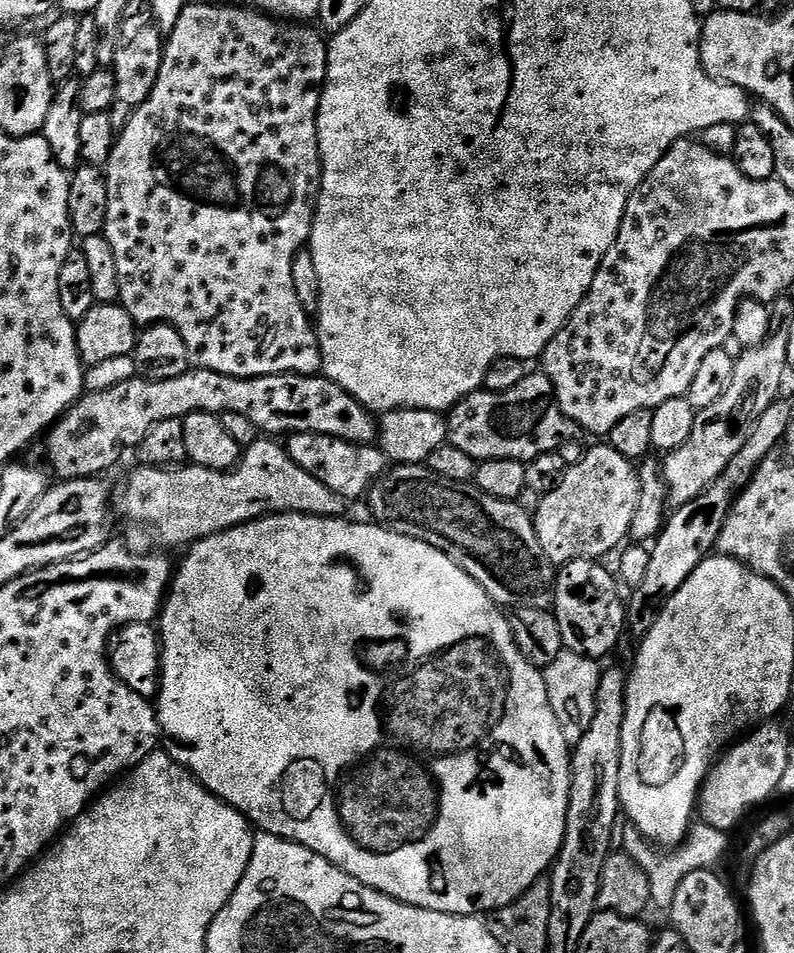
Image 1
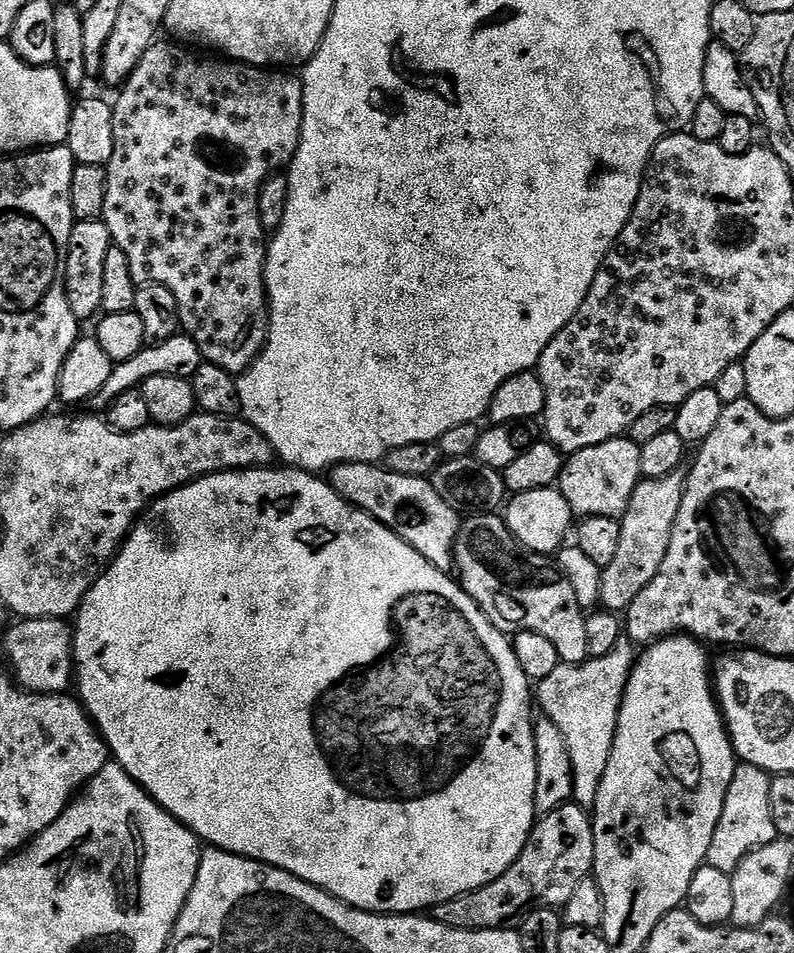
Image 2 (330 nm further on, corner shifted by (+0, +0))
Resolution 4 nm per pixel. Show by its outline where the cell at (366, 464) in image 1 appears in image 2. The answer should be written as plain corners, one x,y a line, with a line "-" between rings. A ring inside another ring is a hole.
350,462
349,464
338,464
330,472
330,483
334,491
346,501
360,508
367,516
373,516
380,524
390,529
398,538
402,538
426,562
433,564
439,572
451,573
454,568
454,549
456,539
460,533
462,523
461,513
455,512
442,498
438,498
438,490
434,490
431,479
414,478
406,474
394,474
380,464
363,464
362,462

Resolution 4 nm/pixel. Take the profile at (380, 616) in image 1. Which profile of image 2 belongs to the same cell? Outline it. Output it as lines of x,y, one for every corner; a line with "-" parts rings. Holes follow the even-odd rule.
269,466
269,467
266,467
266,468
238,468
238,469
236,469
236,471
234,471
234,472
215,472
215,473
214,473
214,474
210,474
210,475
209,475
209,476
199,476
199,478
198,478
198,479
196,479
196,480
192,480
192,481
191,481
191,482
189,482
189,483
188,483
188,484
184,484
184,485
183,485
183,486
182,486
182,487
180,487
180,488
175,488
175,490
174,490
174,491
173,491
173,492
167,492
167,493
166,493
166,495
165,495
165,496
162,496
162,497
160,497
160,499
159,499
159,500
153,500
153,501
152,501
152,503
151,503
151,504
149,504
149,505
148,505
148,507
147,507
147,508
145,508
145,509
144,509
144,511
143,511
143,513
142,513
142,515
141,515
141,517
140,517
140,519
139,519
139,520
137,520
137,521
136,521
136,523
135,523
135,524
133,524
133,526
132,526
132,530
131,530
131,532
129,532
129,534
128,534
128,537
127,537
127,538
125,538
125,540
124,540
124,543
123,543
123,544
121,544
121,546
120,546
120,551
119,551
119,552
117,552
117,553
116,553
116,556
115,556
115,557
114,557
114,558
113,558
113,560
112,560
112,562
111,562
111,564
109,564
109,565
108,565
108,567
107,567
107,568
105,568
105,569
104,569
104,571
103,571
103,572
101,572
101,573
100,573
100,576
99,576
99,578
97,578
97,580
96,580
96,581
95,581
95,582
94,582
94,586
93,586
93,587
92,587
92,589
90,589
90,590
89,590
89,592
88,592
88,593
87,593
87,594
86,594
86,598
85,598
85,599
84,599
84,601
82,601
82,603
80,603
80,606
79,606
79,608
77,608
77,609
76,609
76,611
75,611
75,613
74,613
74,631
73,631
73,633
72,633
72,655
73,655
73,657
74,657
74,692
75,692
75,695
76,695
76,696
77,696
77,697
78,697
78,699
79,699
79,701
80,701
80,703
81,703
81,704
83,704
83,706
84,706
84,709
85,709
85,710
86,710
86,711
88,711
88,714
89,714
89,716
91,716
91,717
92,717
92,723
93,723
93,724
95,724
95,726
96,726
96,729
97,729
97,730
99,730
99,731
100,731
100,735
101,735
101,736
103,736
103,738
104,738
104,740
105,740
105,742
107,742
107,744
108,744
108,751
109,751
109,753
110,753
110,756
111,756
111,759
112,759
112,760
113,760
113,761
115,761
115,763
118,763
118,764
120,764
120,765
121,765
121,766
122,766
122,770
126,770
126,774
130,774
130,778
134,778
134,782
138,782
138,783
139,783
139,784
140,784
140,785
141,785
141,786
142,786
142,787
143,787
143,788
144,788
144,789
146,789
146,791
148,791
148,794
149,794
149,796
151,796
151,797
152,797
152,799
154,799
154,800
157,800
157,802
158,802
158,803
159,803
159,804
160,804
160,805
161,805
161,806
163,806
163,807
164,807
164,808
165,808
165,810
167,810
167,812
169,812
169,814
170,814
170,815
171,815
171,816
172,816
172,817
174,817
174,819
176,819
176,820
177,820
177,821
178,821
178,822
182,822
182,823
183,823
183,824
184,824
184,825
186,825
186,826
187,826
187,827
188,827
188,829
189,829
189,830
190,830
190,831
192,831
192,833
194,833
194,835
195,835
195,836
196,836
196,838
197,838
197,840
199,840
199,841
201,841
201,842
203,842
203,843
204,843
204,844
205,844
205,845
208,845
208,846
211,846
211,847
214,847
214,848
220,848
220,849
222,849
222,851
224,851
224,852
229,852
229,853
230,853
230,854
238,854
238,855
239,855
239,856
245,856
245,857
246,857
246,858
250,858
250,859
251,859
251,860
261,860
261,861
262,861
262,863
264,863
264,864
269,864
269,865
270,865
270,866
274,866
274,867
275,867
275,868
281,868
281,869
282,869
282,870
286,870
286,871
287,871
287,872
289,872
289,873
290,873
290,874
294,874
294,875
295,875
295,876
297,876
297,877
298,877
298,878
302,878
302,879
303,879
303,880
305,880
305,881
306,881
306,882
310,882
310,883
311,883
311,884
313,884
313,885
314,885
314,886
318,886
318,887
319,887
319,888
320,888
320,889
322,889
322,891
324,891
324,892
329,892
329,893
330,893
330,895
332,895
332,896
333,896
333,897
334,897
334,898
338,898
338,899
339,899
339,900
341,900
341,901
342,901
342,902
346,902
346,903
347,903
347,904
348,904
348,905
349,905
349,906
351,906
351,907
352,907
352,908
361,908
361,909
362,909
362,911
364,911
364,912
378,912
378,913
381,913
381,914
420,914
420,913
423,913
423,912
424,912
424,911
425,911
425,910
431,910
431,909
433,909
433,908
435,908
435,907
436,907
436,905
437,905
437,904
441,904
441,903
442,903
442,902
450,902
450,898
458,898
458,897
459,897
459,896
461,896
461,895
462,895
462,894
466,894
466,893
467,893
467,892
473,892
473,891
474,891
474,890
478,890
478,889
479,889
479,888
481,888
481,887
482,887
482,886
486,886
486,885
487,885
487,884
489,884
489,883
490,883
490,882
494,882
494,878
502,878
502,874
506,874
506,870
510,870
510,866
514,866
514,862
515,862
515,861
516,861
516,859
517,859
517,858
518,858
518,854
522,854
522,850
523,850
523,849
524,849
524,847
525,847
525,846
526,846
526,842
527,842
527,841
528,841
528,835
529,835
529,834
530,834
530,833
531,833
531,832
532,832
532,825
533,825
533,824
535,824
535,823
536,823
536,821
537,821
537,819
538,819
538,813
537,813
537,810
536,810
536,807
535,807
535,806
534,806
534,782
535,782
535,781
536,781
536,751
535,751
535,750
534,750
534,734
533,734
533,733
532,733
532,726
533,726
533,723
534,723
534,715
533,715
533,716
532,716
532,706
533,706
533,710
534,710
534,696
533,696
533,693
532,693
532,692
531,692
531,691
530,691
530,693
528,693
528,687
530,687
530,681
529,681
529,678
528,678
528,675
527,675
527,674
525,674
525,673
524,673
524,671
523,671
523,670
522,670
522,666
518,666
518,658
517,658
517,657
516,657
516,655
515,655
515,654
514,654
514,650
513,650
513,649
512,649
512,641
511,641
511,639
509,639
509,637
508,637
508,636
507,636
507,635
505,635
505,633
503,633
503,632
499,632
499,630
497,630
497,629
496,629
496,628
495,628
495,627
494,627
494,626
493,626
493,624
492,624
492,623
491,623
491,622
490,622
490,618
486,618
486,614
485,614
485,613
484,613
484,612
483,612
483,611
482,611
482,609
481,609
481,608
479,608
479,607
478,607
478,605
477,605
477,604
475,604
475,603
474,603
474,602
473,602
473,600
472,600
472,599
471,599
471,598
470,598
470,594
469,594
469,593
468,593
468,592
466,592
466,591
464,591
464,589
463,589
463,588
461,588
461,587
460,587
460,585
459,585
459,583
457,583
457,581
456,581
456,580
455,580
455,579
453,579
453,577
452,577
452,576
451,576
451,575
449,575
449,573
446,573
446,572
439,572
439,571
438,571
438,570
437,570
437,568
435,568
435,567
434,567
434,566
433,566
433,564
431,564
431,563
430,563
430,562
426,562
426,558
422,558
422,554
418,554
418,550
414,550
414,549
413,549
413,548
412,548
412,547
411,547
411,546
410,546
410,545
409,545
409,544
407,544
407,543
406,543
406,541
404,541
404,540
403,540
403,539
402,539
402,538
398,538
398,534
394,534
394,533
393,533
393,532
392,532
392,531
391,531
391,530
390,530
390,529
388,529
388,528
387,528
387,527
386,527
386,526
385,526
385,524
380,524
380,523
378,523
378,521
377,521
377,520
376,520
376,519
374,519
374,517
373,517
373,516
367,516
367,515
366,515
366,514
365,514
365,513
364,513
364,511
363,511
363,510
362,510
362,509
360,509
360,508
356,508
356,507
355,507
355,506
354,506
354,505
353,505
353,504
348,504
348,503
346,503
346,501
344,501
344,499
342,499
342,498
341,498
341,497
340,497
340,496
339,496
339,495
338,495
338,493
337,493
337,492
336,492
336,491
334,491
334,489
333,489
333,488
332,488
332,486
331,486
331,483
329,483
329,481
328,481
328,480
327,480
327,479
324,479
324,478
321,478
321,477
320,477
320,476
319,476
319,475
316,475
316,474
313,474
313,473
311,473
311,472
303,472
303,470
302,470
302,469
300,469
300,468
290,468
290,467
287,467
287,466

